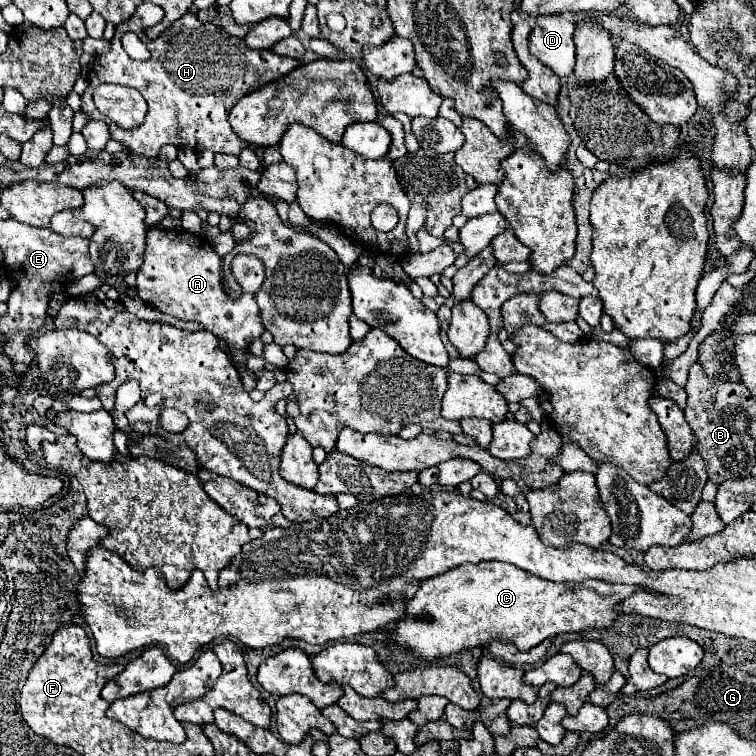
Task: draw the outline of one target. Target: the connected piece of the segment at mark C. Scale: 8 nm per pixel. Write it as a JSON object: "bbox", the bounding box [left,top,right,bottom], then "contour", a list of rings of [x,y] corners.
{"bbox":[391,562,639,660],"contour":[[[505,562],[459,564],[445,574],[423,580],[419,592],[407,602],[407,616],[391,630],[391,640],[413,650],[425,660],[485,646],[495,636],[529,650],[547,638],[587,628],[611,628],[621,616],[617,606],[635,594],[639,586],[587,580],[571,588],[565,582],[549,582]]]}

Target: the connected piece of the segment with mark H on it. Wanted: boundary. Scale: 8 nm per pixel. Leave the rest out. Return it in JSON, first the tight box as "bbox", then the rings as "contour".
{"bbox":[81,12,299,158],"contour":[[[191,12],[175,20],[155,40],[149,40],[145,34],[139,36],[151,52],[151,60],[147,62],[129,60],[121,46],[121,36],[125,32],[127,30],[115,30],[109,52],[95,58],[89,74],[89,88],[83,92],[81,108],[89,114],[89,118],[107,122],[107,116],[101,114],[93,104],[93,90],[97,82],[111,82],[139,90],[149,104],[145,122],[127,130],[115,122],[107,122],[107,126],[115,140],[123,142],[135,154],[145,158],[155,158],[159,148],[165,144],[191,148],[193,152],[211,150],[215,154],[239,156],[247,144],[233,132],[227,120],[231,106],[265,82],[273,82],[299,66],[299,60],[275,56],[271,50],[253,50],[243,42],[243,38],[229,36],[215,24],[203,24]]]}

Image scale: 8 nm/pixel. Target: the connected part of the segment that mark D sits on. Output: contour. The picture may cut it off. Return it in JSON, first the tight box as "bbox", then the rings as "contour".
{"bbox":[529,16,575,78],"contour":[[[567,16],[537,18],[529,34],[529,50],[535,58],[547,64],[559,78],[567,78],[575,70],[575,22]]]}

